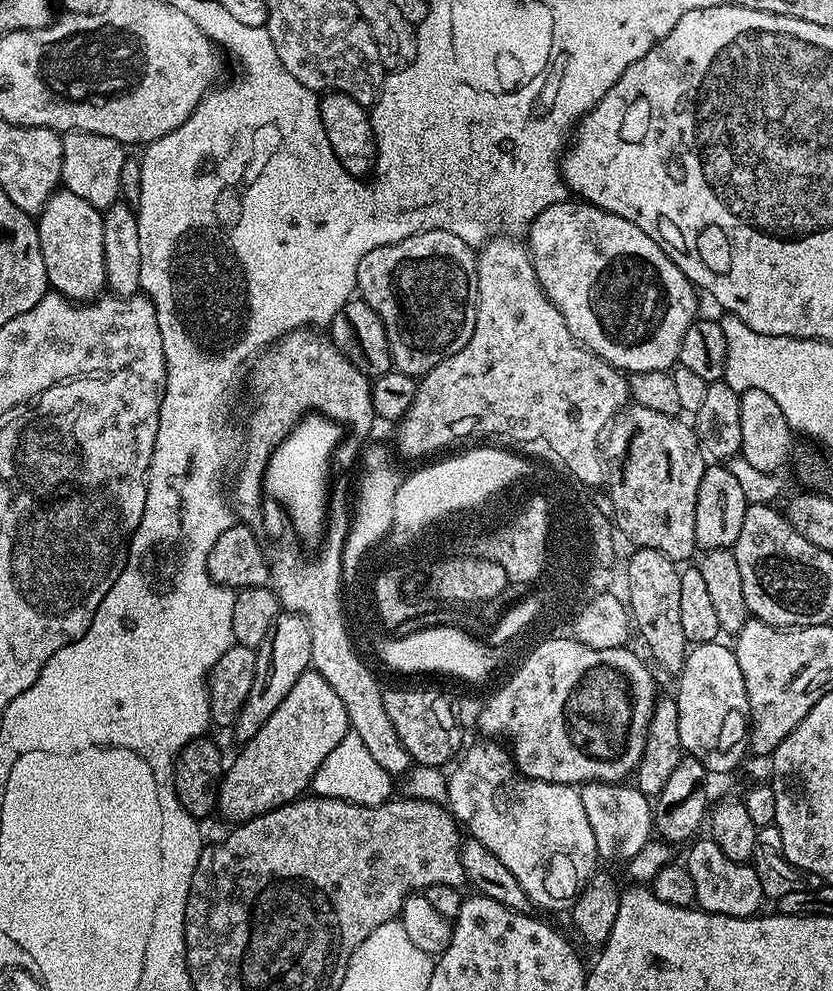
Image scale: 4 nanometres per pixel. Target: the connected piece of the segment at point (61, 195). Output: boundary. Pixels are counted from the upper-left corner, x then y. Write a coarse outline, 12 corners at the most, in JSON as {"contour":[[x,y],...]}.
{"contour":[[67,190],[38,220],[51,287],[96,298],[108,282],[102,212]]}

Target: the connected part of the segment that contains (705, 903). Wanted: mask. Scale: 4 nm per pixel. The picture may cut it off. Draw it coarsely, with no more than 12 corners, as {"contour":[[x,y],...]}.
{"contour":[[711,838],[686,859],[696,904],[747,918],[766,897],[755,867]]}

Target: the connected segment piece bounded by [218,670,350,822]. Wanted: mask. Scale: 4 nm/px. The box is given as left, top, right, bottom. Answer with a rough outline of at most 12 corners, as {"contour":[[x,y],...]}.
{"contour":[[303,672],[220,781],[243,822],[297,799],[349,731]]}

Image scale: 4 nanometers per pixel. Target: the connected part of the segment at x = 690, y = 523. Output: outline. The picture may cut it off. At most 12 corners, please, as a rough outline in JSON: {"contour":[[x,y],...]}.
{"contour":[[633,403],[606,452],[618,523],[683,562],[706,467],[695,427]]}

